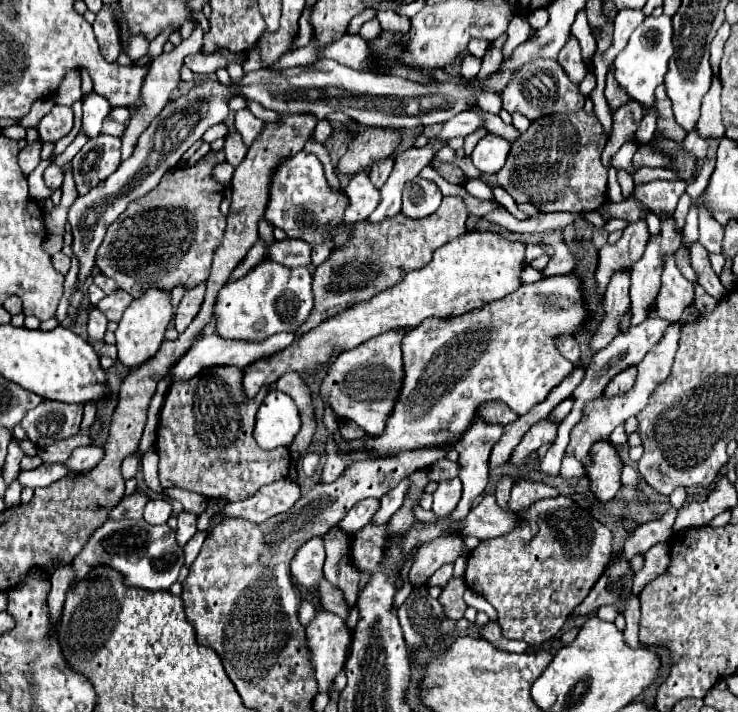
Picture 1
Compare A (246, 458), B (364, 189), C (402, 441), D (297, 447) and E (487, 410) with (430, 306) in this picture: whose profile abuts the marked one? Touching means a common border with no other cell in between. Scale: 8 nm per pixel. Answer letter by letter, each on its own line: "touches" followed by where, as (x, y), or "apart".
A: touches (245, 392)
B: apart
C: touches (463, 313)
D: touches (283, 375)
E: apart

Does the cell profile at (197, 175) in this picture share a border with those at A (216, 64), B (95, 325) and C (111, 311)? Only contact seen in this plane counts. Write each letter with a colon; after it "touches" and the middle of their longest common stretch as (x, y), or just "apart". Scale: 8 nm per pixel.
A: apart
B: apart
C: touches (127, 292)

